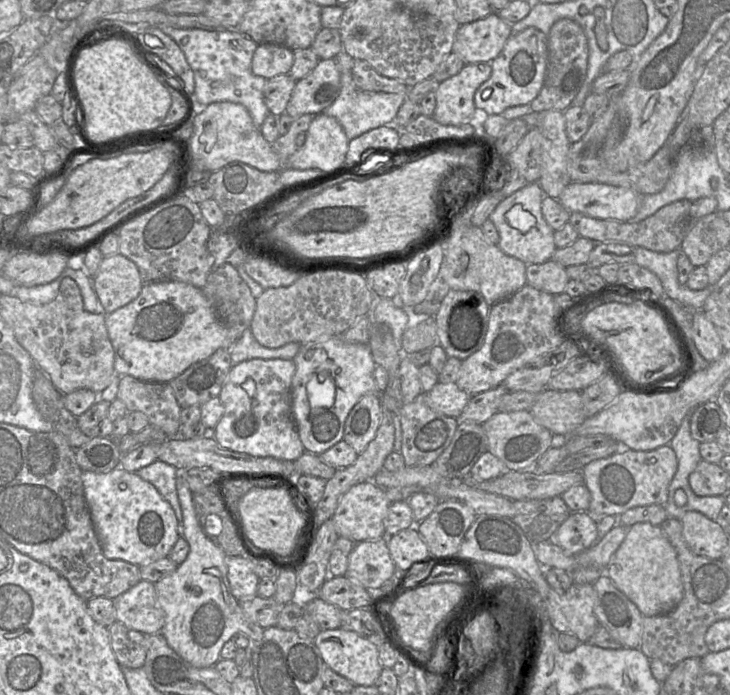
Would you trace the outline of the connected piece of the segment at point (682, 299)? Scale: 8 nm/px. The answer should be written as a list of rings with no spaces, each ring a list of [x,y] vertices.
[[[634,247],[634,263],[654,273],[663,286],[665,294],[686,308],[701,310],[713,287],[693,291],[678,281],[677,259],[681,249],[669,253],[654,252]]]

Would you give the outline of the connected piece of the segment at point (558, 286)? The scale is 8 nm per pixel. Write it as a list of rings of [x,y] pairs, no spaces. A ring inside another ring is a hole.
[[[552,259],[541,264],[529,264],[526,266],[526,283],[552,295],[562,293],[569,280],[565,268]]]

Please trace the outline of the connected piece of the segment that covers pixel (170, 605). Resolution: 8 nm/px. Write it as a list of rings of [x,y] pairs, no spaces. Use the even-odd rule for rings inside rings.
[[[177,470],[177,478],[176,478],[176,490],[178,494],[178,499],[182,511],[182,516],[183,516],[183,538],[188,542],[190,546],[189,553],[185,559],[184,562],[182,562],[180,565],[178,565],[177,569],[171,573],[170,575],[158,580],[154,586],[155,586],[155,591],[157,595],[157,601],[160,607],[162,608],[164,615],[165,615],[165,624],[164,627],[161,630],[161,633],[165,637],[168,645],[187,663],[190,665],[196,667],[196,668],[205,668],[205,667],[213,667],[215,664],[221,659],[220,656],[220,651],[223,647],[223,645],[230,640],[235,634],[237,633],[243,633],[247,635],[251,641],[259,641],[264,632],[264,628],[262,628],[260,625],[257,623],[251,621],[242,611],[239,605],[239,601],[232,595],[230,592],[229,588],[229,582],[227,578],[227,556],[223,552],[221,548],[216,546],[207,536],[203,533],[199,522],[197,520],[194,504],[193,504],[193,493],[188,487],[188,484],[186,480],[181,476],[178,475],[178,470]]]

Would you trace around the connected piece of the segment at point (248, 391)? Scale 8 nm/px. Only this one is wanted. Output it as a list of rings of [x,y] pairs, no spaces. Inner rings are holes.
[[[250,359],[233,365],[221,389],[219,399],[224,413],[211,436],[218,444],[234,452],[252,456],[295,461],[304,452],[292,412],[293,360]]]

